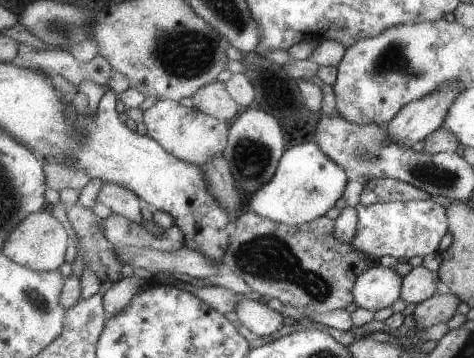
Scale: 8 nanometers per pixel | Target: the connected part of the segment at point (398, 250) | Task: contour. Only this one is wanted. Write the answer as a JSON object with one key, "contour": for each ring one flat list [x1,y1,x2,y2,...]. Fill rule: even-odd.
{"contour":[[411,200,407,202,391,202,391,203,378,203,378,204,358,204,359,214,359,232,355,236,353,244,359,252,367,254,367,258,377,264,384,257,394,257,397,260,406,259,411,260,419,256,425,258,433,252,439,252,439,244,443,240,443,236,449,231,449,216,447,209,433,200]]}

